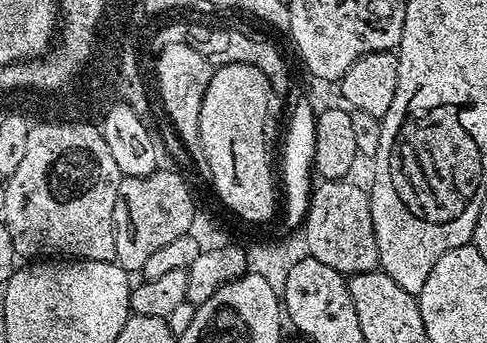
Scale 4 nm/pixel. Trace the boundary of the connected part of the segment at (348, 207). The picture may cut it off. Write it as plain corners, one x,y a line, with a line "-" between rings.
351,179
320,180
312,188
301,233
308,241
310,256
341,274
364,273
378,266
379,252
371,214
371,199
368,190
364,186
362,189
361,186
354,185

